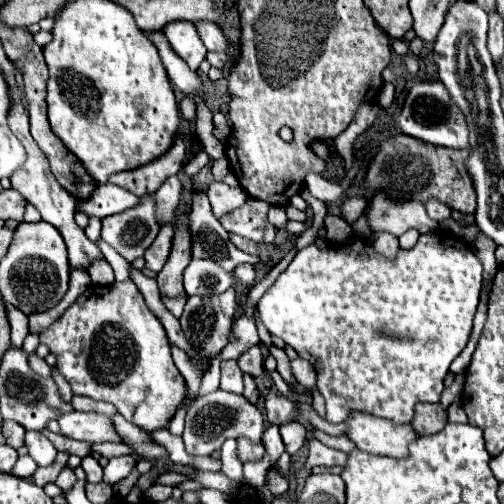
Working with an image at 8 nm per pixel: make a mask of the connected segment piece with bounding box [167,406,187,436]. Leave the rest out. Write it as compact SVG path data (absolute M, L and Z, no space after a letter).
M183 406L173 418L171 418L171 422L169 422L169 432L173 434L173 436L181 436L183 434L183 418L185 418L185 412L187 412L187 406Z

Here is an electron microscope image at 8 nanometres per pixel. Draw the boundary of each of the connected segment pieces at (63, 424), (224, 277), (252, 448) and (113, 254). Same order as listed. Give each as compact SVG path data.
M69 412L57 418L63 436L87 442L121 442L113 424L103 414Z
M191 260L191 264L185 268L183 282L189 296L211 296L225 292L229 286L233 286L235 278L233 274L223 272L223 268L219 268L219 264L213 260Z
M237 440L237 444L239 444L239 458L241 458L241 462L261 460L263 458L263 446L251 444L249 440Z
M105 242L105 246L99 246L101 254L105 256L105 260L109 260L109 264L113 264L113 272L115 272L115 280L125 280L129 278L129 262L111 246Z

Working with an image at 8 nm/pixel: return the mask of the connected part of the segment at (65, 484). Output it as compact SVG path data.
M63 468L63 470L61 470L61 474L59 474L59 478L55 480L55 484L57 484L63 492L67 492L67 490L75 484L75 480L77 480L77 478L75 478L73 470L71 470L71 468Z

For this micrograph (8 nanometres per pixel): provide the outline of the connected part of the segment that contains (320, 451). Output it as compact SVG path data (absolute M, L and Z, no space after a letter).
M307 438L309 455L304 464L305 468L311 469L314 466L345 466L347 454L335 448L323 446L317 438Z

